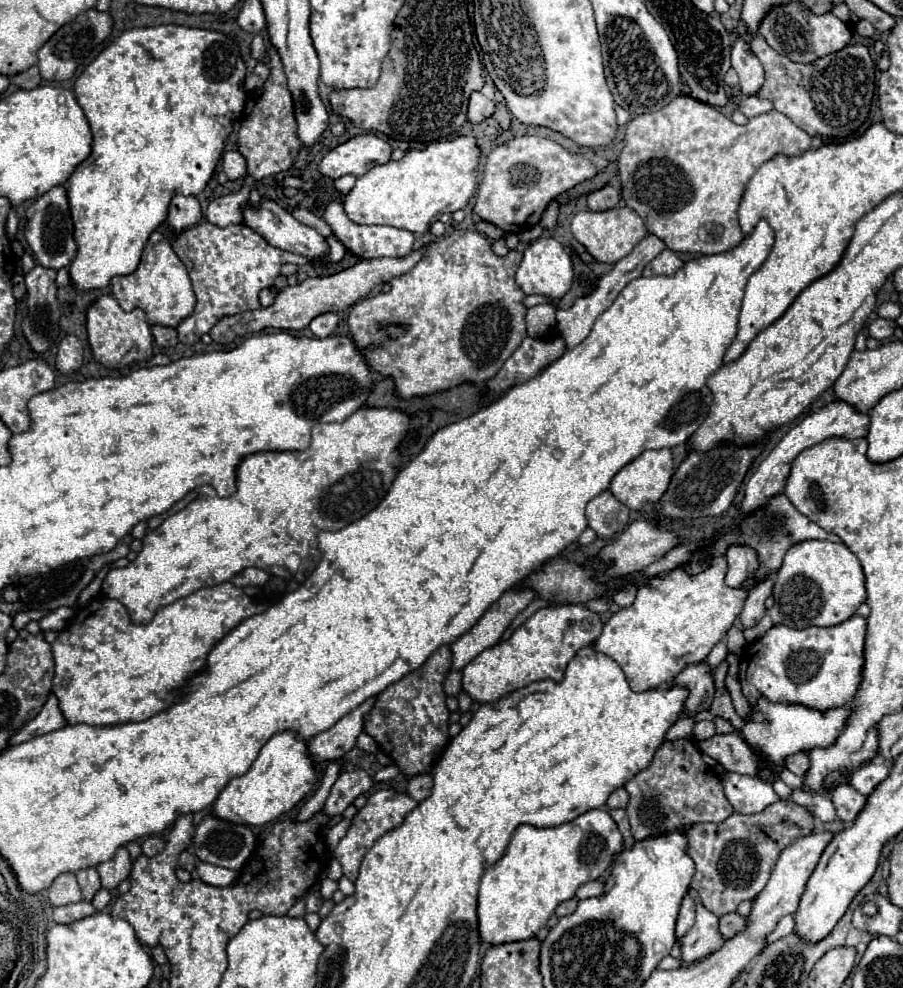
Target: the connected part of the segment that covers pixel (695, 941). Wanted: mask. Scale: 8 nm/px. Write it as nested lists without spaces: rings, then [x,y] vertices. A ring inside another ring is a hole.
[[[694,890],[692,896],[696,898],[696,924],[682,938],[678,938],[678,946],[682,950],[680,960],[684,964],[694,964],[704,960],[712,952],[720,950],[728,940],[718,930],[718,916],[714,916],[700,904]]]

